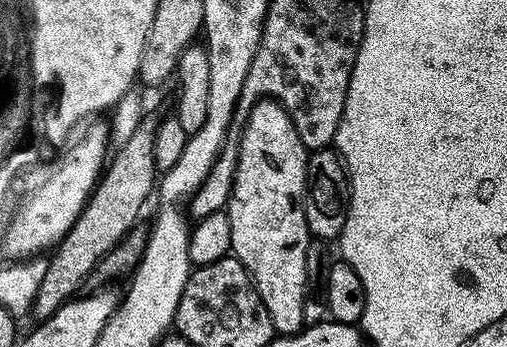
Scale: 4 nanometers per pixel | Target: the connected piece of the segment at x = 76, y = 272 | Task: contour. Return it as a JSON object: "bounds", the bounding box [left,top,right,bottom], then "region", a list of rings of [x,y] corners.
{"bounds":[33,115,158,319],"region":[[[147,115],[136,131],[129,136],[128,140],[117,146],[118,151],[109,158],[108,164],[105,166],[104,172],[94,186],[94,191],[90,198],[86,200],[86,206],[82,208],[82,213],[74,220],[72,227],[62,240],[54,246],[49,254],[47,271],[44,279],[41,280],[40,289],[36,293],[33,316],[38,316],[38,319],[52,317],[61,307],[71,300],[79,292],[78,289],[82,285],[82,280],[86,276],[93,274],[97,270],[98,264],[102,262],[102,258],[139,224],[138,216],[142,213],[142,208],[146,205],[146,200],[150,197],[150,192],[155,192],[156,189],[156,170],[154,167],[154,143],[156,141],[156,131],[158,130],[158,121],[153,116]]]}

